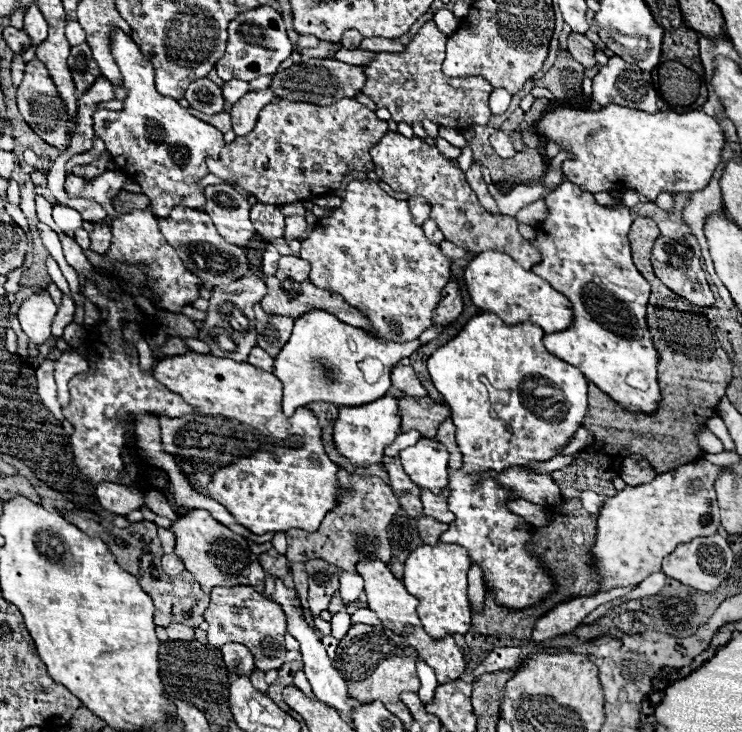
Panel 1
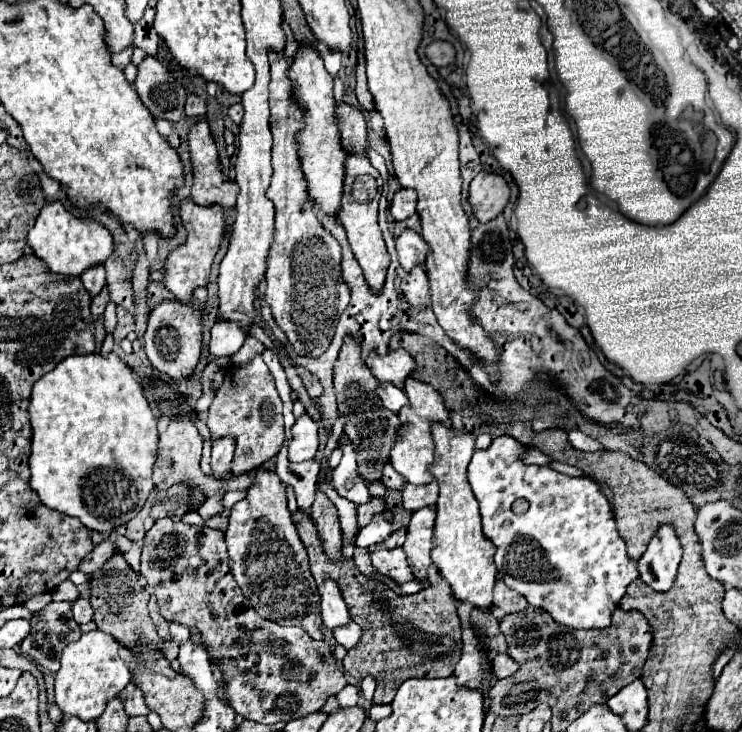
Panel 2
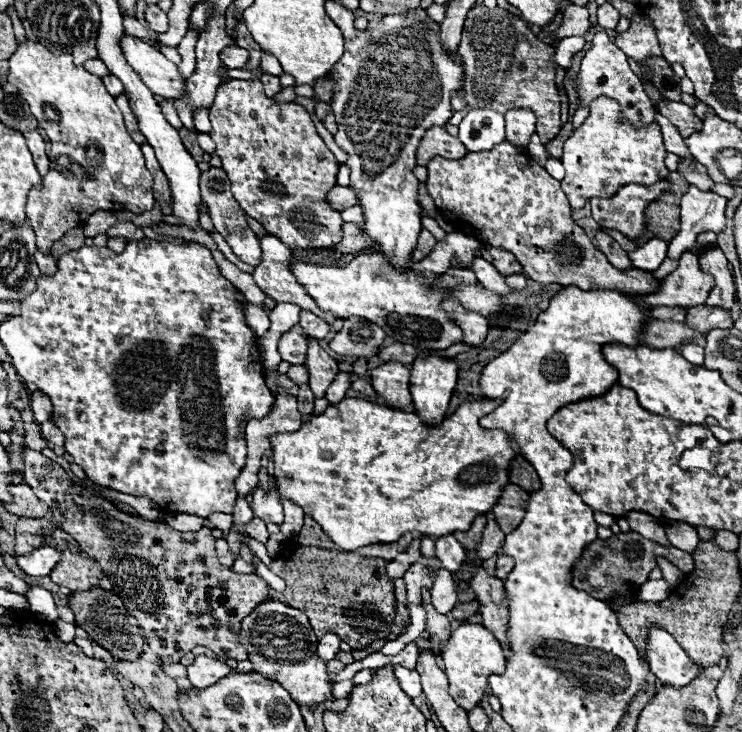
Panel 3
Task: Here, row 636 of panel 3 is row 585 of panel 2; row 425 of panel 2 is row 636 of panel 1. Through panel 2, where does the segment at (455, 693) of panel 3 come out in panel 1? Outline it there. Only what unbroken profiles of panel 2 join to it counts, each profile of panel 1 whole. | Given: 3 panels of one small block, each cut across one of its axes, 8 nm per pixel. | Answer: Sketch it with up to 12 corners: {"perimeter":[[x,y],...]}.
{"perimeter":[[422,544],[402,582],[432,638],[470,632],[466,548]]}

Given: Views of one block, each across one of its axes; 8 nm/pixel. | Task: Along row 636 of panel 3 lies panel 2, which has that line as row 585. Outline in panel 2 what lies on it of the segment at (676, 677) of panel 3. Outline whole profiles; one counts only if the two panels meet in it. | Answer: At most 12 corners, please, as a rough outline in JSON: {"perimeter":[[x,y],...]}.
{"perimeter":[[670,524],[638,560],[640,578],[656,592],[676,580],[682,546]]}

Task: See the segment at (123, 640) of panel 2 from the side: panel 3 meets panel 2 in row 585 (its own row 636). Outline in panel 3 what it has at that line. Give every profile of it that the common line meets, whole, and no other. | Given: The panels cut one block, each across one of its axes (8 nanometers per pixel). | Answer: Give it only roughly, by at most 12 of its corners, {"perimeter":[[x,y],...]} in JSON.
{"perimeter":[[72,592],[76,624],[114,658],[146,646],[116,594]]}

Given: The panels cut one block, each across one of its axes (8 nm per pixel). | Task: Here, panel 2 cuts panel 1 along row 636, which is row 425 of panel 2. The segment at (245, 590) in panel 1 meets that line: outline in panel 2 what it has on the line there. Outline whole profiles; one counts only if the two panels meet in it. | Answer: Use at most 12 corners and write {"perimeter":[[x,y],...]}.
{"perimeter":[[262,356],[232,368],[208,410],[238,440],[236,476],[284,444],[282,400]]}

